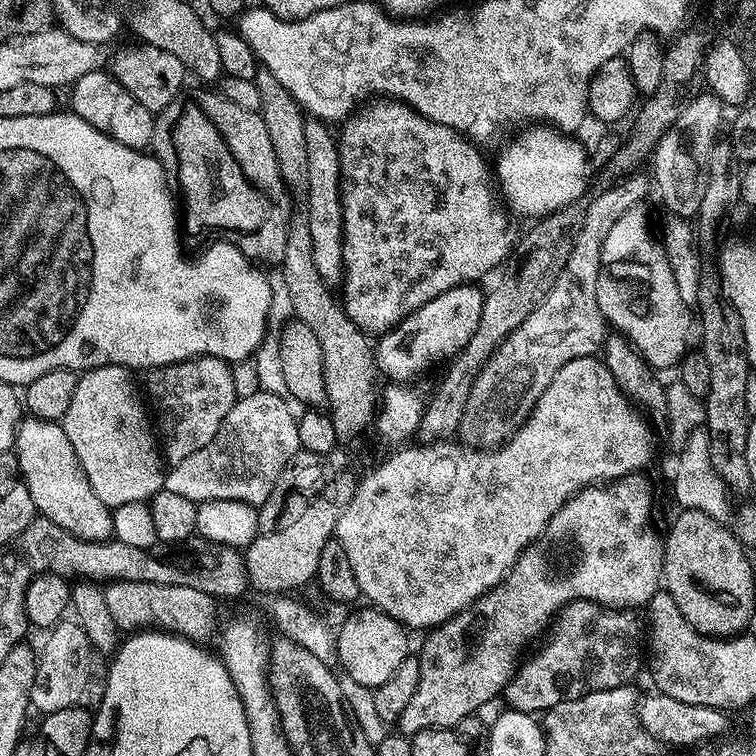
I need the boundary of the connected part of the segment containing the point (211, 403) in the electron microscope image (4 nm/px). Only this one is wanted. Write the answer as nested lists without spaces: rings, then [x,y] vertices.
[[[214,356],[179,360],[176,364],[153,368],[147,376],[148,381],[142,384],[142,388],[154,417],[163,459],[169,465],[182,462],[182,458],[190,458],[194,450],[202,450],[202,446],[206,446],[206,442],[218,434],[218,426],[222,426],[226,414],[230,414],[238,399],[234,390],[232,364]]]

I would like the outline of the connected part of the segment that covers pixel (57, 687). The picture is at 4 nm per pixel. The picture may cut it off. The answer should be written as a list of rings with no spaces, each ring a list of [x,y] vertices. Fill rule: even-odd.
[[[65,618],[47,633],[48,641],[38,652],[40,665],[34,674],[31,707],[40,714],[75,708],[88,689],[88,669],[93,667],[94,649],[88,635],[75,619]]]

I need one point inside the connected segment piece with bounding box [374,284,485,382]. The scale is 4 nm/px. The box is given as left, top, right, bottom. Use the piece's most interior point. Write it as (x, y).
(439, 330)

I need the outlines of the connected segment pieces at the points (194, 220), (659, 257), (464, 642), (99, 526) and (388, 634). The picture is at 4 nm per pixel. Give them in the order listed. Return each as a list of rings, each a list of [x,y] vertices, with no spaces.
[[[200,92],[197,96],[181,94],[174,97],[170,106],[155,113],[151,151],[164,167],[165,173],[172,174],[176,168],[174,184],[180,187],[180,196],[184,199],[183,215],[184,212],[188,215],[182,220],[185,233],[188,231],[192,236],[216,236],[212,238],[233,244],[253,262],[279,265],[286,254],[286,234],[294,206],[280,177],[266,122],[259,112],[242,110],[242,106],[234,106],[234,102],[227,100],[224,95],[213,92]]]
[[[637,206],[626,210],[626,214],[614,222],[610,234],[606,234],[606,242],[602,246],[603,267],[606,270],[601,271],[598,278],[598,306],[605,321],[627,336],[653,369],[675,369],[689,351],[688,331],[691,328],[693,331],[694,316],[686,302],[682,302],[682,294],[678,294],[678,282],[664,253],[663,243],[658,239],[657,233],[656,236],[652,233],[648,216],[642,209],[643,207]]]
[[[644,474],[619,476],[616,480],[597,482],[574,493],[552,515],[537,540],[524,547],[499,584],[425,635],[428,637],[418,649],[418,690],[414,698],[410,698],[410,706],[402,710],[399,731],[411,738],[427,728],[449,728],[479,713],[484,704],[507,689],[521,663],[520,651],[544,631],[547,633],[554,617],[569,604],[588,600],[613,610],[636,610],[639,604],[640,607],[647,605],[648,599],[661,591],[664,579],[664,542],[655,526],[648,524],[651,520],[652,484]]]
[[[35,418],[21,419],[20,427],[16,430],[14,451],[20,463],[22,483],[30,490],[30,496],[34,498],[34,506],[39,515],[54,522],[62,530],[74,533],[80,540],[104,542],[112,536],[112,509],[104,505],[102,498],[98,498],[98,494],[94,492],[94,486],[90,486],[74,454],[74,446],[70,446],[70,438],[66,438],[63,423]]]
[[[364,606],[361,612],[356,612],[353,616],[348,616],[344,620],[344,625],[339,626],[335,633],[335,659],[340,659],[339,667],[358,686],[366,686],[375,690],[402,666],[402,662],[410,655],[408,648],[408,636],[404,625],[400,624],[393,616],[387,616],[375,606]]]

